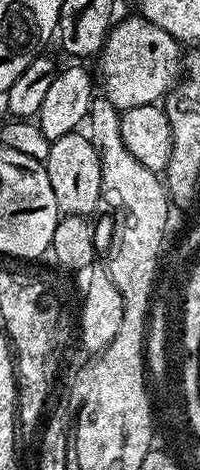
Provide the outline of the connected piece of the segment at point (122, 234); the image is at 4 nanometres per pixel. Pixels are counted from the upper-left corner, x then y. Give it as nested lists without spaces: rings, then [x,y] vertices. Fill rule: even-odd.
[[[95,96],[90,103],[88,118],[88,136],[92,144],[98,148],[98,158],[102,164],[102,199],[101,204],[107,205],[114,212],[114,238],[110,241],[110,258],[104,261],[104,268],[124,301],[129,300],[132,291],[126,281],[156,281],[158,274],[158,252],[162,249],[162,236],[166,233],[166,224],[170,221],[170,209],[166,206],[166,189],[162,186],[162,177],[152,172],[144,163],[140,163],[124,147],[124,139],[120,135],[120,113],[114,104],[105,96]]]

